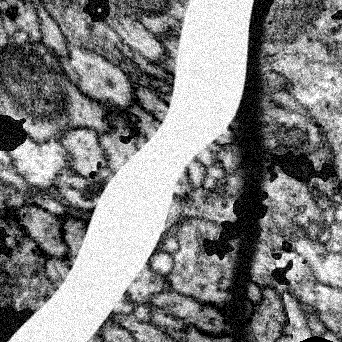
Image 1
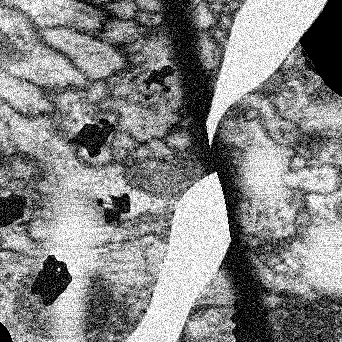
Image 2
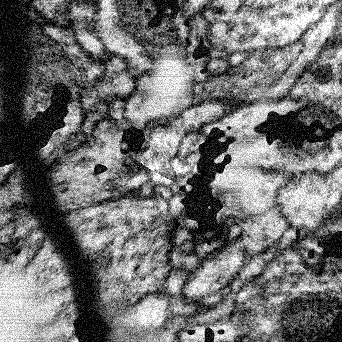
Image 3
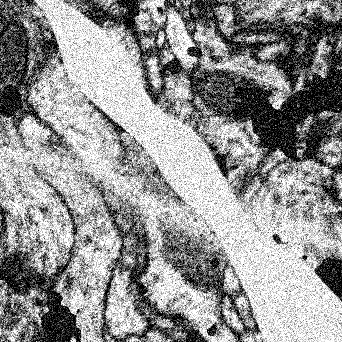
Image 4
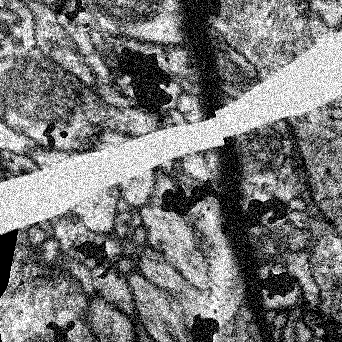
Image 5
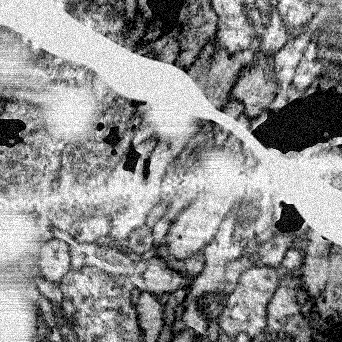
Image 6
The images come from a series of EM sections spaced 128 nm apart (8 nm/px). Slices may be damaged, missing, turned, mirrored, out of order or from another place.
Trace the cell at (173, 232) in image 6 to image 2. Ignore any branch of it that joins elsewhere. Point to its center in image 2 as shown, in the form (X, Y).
(104, 61)

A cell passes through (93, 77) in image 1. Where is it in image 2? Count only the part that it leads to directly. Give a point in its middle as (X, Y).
(28, 99)

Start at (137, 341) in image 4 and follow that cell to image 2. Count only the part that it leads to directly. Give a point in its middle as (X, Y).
(41, 231)

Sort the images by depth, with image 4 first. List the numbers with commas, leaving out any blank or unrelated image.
4, 2, 3, 1, 5, 6

